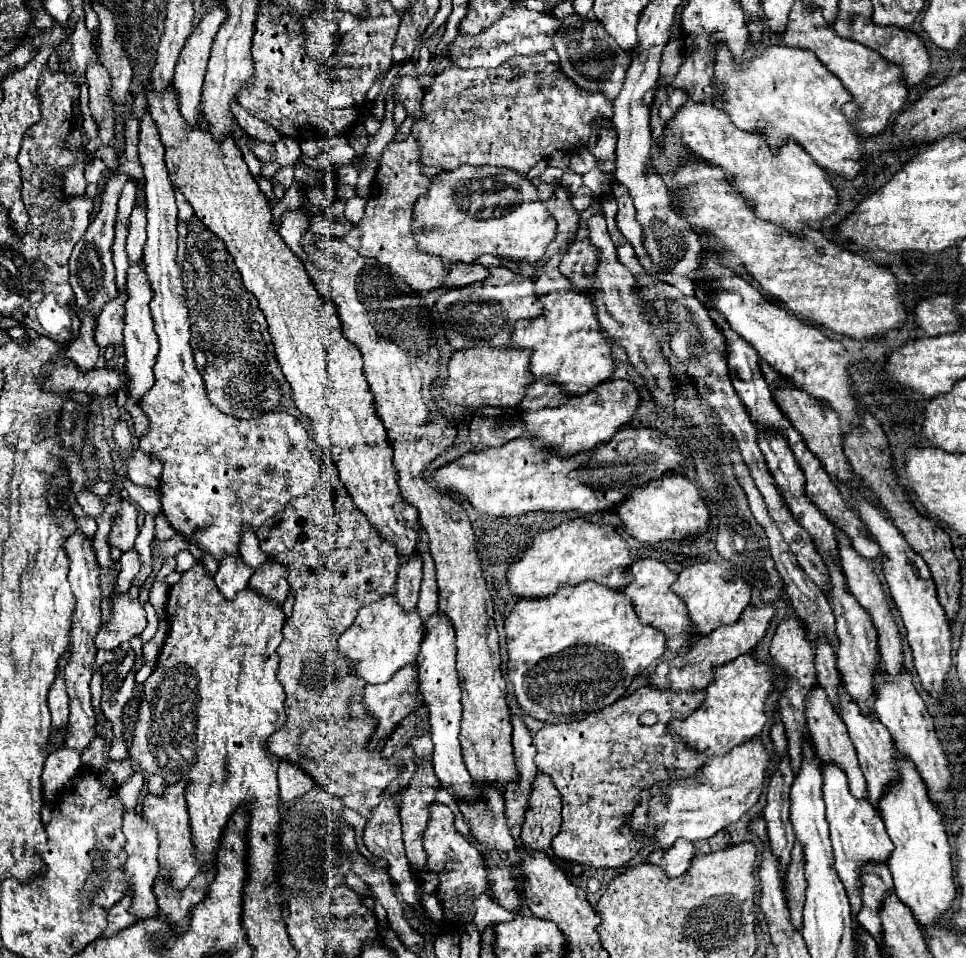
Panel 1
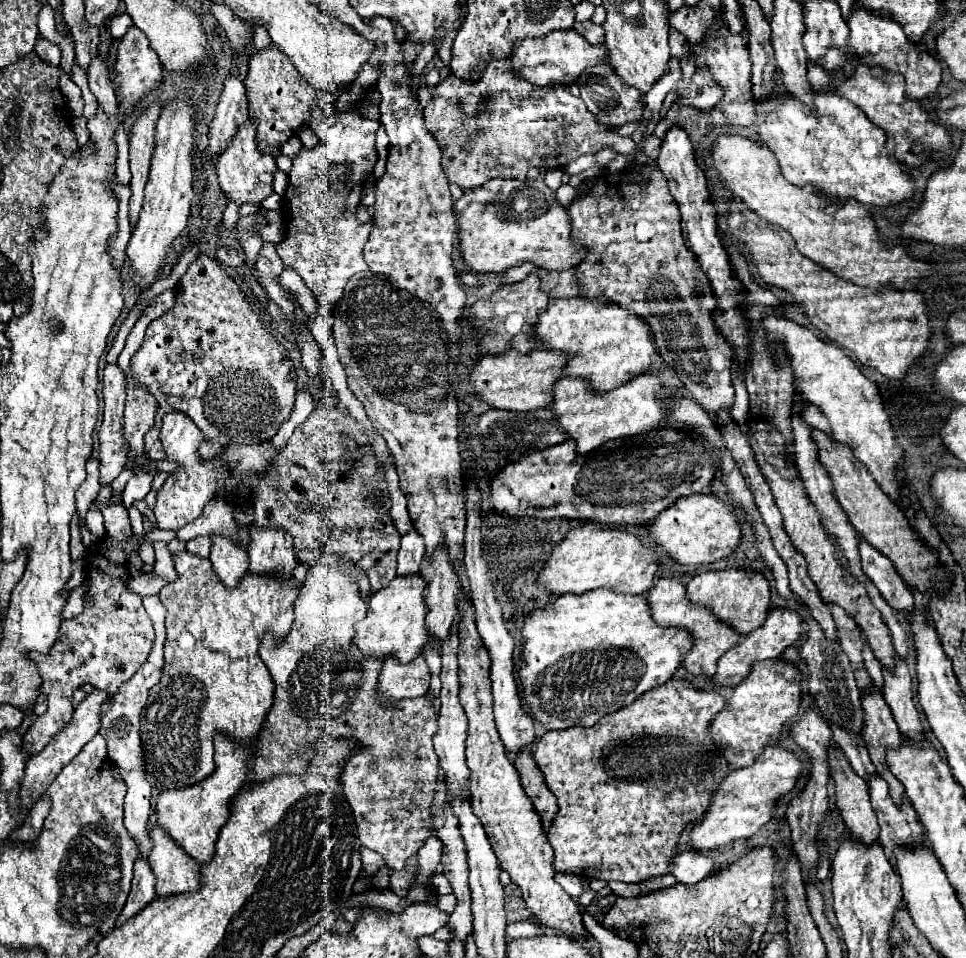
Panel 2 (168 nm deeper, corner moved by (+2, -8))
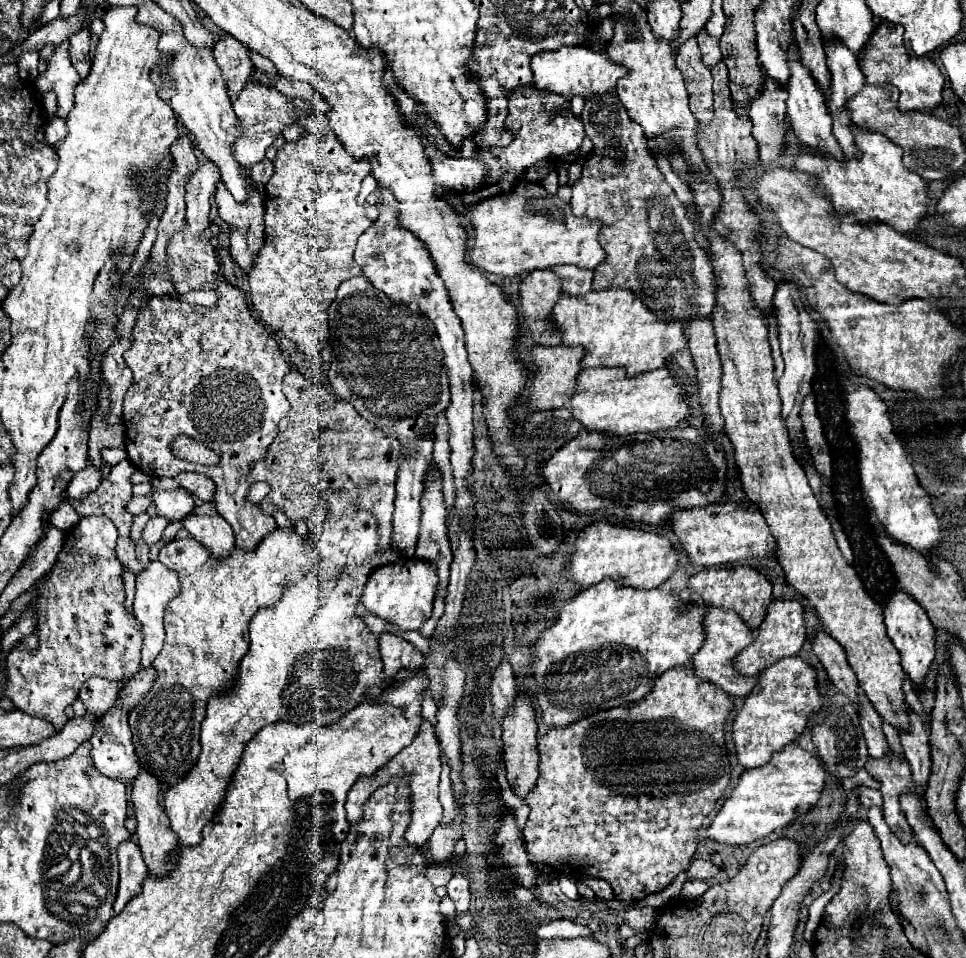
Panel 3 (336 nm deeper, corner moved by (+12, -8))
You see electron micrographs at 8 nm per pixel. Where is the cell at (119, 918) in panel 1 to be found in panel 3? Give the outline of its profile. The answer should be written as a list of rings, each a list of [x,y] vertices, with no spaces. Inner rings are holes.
[[[124,840],[118,844],[118,862],[120,862],[120,886],[118,886],[118,896],[114,902],[114,912],[120,914],[124,906],[140,892],[142,882],[148,876],[148,868],[142,860],[140,848],[132,840]]]

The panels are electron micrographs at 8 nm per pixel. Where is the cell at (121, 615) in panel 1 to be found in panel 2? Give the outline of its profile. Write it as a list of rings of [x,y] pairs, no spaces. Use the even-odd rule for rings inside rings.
[[[108,504],[102,508],[102,516],[106,524],[106,536],[88,548],[92,560],[88,562],[88,558],[84,558],[86,576],[90,582],[84,596],[84,612],[72,620],[62,622],[62,636],[48,654],[34,652],[34,662],[38,664],[42,676],[42,692],[48,696],[48,710],[38,716],[30,726],[30,732],[26,732],[26,744],[34,744],[34,752],[40,752],[50,742],[50,738],[68,724],[74,712],[74,688],[92,684],[94,688],[114,696],[118,688],[146,662],[154,642],[154,628],[142,606],[142,596],[126,588],[128,568],[118,544],[126,542],[132,534],[128,510],[118,504]]]

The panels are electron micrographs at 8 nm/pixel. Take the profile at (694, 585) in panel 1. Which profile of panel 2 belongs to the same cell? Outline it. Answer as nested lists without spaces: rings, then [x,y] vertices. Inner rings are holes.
[[[712,570],[696,574],[686,584],[686,598],[712,610],[716,618],[730,624],[734,632],[748,634],[760,628],[766,618],[766,612],[770,608],[770,586],[768,580],[756,570]]]

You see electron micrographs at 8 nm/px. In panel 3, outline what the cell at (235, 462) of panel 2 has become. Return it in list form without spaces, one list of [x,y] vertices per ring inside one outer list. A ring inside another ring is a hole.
[[[184,488],[170,490],[170,492],[156,490],[152,494],[152,500],[156,504],[156,512],[160,516],[166,516],[168,520],[182,520],[186,514],[194,510],[194,500],[190,492],[186,492]]]

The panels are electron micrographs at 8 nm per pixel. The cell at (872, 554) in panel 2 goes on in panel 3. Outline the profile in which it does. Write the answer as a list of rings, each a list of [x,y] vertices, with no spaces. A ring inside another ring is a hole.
[[[896,592],[890,596],[890,600],[884,606],[884,616],[886,616],[886,626],[888,626],[888,638],[894,642],[896,650],[902,656],[902,668],[912,680],[914,692],[920,692],[926,676],[930,672],[930,666],[934,662],[934,652],[936,652],[936,628],[928,620],[924,608],[906,592]]]

